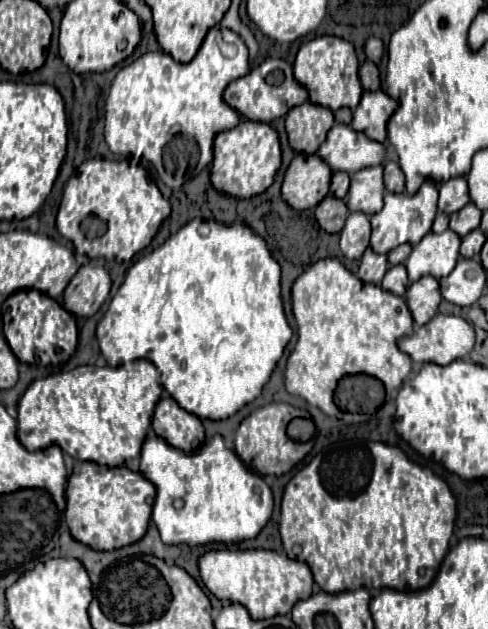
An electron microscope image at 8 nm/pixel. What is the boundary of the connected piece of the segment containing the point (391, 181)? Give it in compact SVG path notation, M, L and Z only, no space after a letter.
M389 160L385 164L385 188L389 192L403 192L405 190L405 176L403 176L399 164L393 160Z

